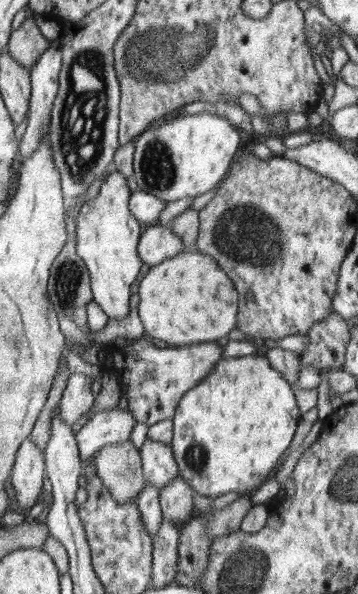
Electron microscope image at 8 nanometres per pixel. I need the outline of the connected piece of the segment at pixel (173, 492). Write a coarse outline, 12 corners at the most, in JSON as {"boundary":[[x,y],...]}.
{"boundary":[[181,475],[159,491],[163,518],[194,518],[191,486]]}

